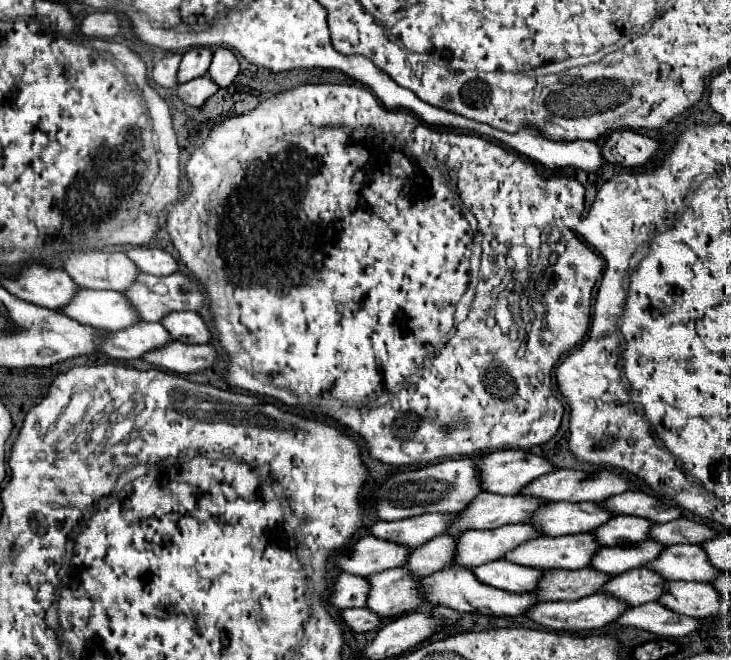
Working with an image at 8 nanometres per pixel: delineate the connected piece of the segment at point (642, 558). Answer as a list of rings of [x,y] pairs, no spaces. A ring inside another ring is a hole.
[[[642,540],[642,542],[630,544],[630,546],[598,548],[590,560],[590,568],[598,570],[602,574],[608,574],[608,576],[616,576],[626,570],[646,566],[660,554],[660,550],[664,550],[664,546],[660,546],[652,540]]]

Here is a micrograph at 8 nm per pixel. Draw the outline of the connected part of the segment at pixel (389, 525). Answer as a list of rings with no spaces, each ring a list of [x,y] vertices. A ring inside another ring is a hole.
[[[422,514],[398,522],[376,522],[370,528],[370,536],[396,542],[406,548],[418,548],[420,544],[444,534],[454,514]]]

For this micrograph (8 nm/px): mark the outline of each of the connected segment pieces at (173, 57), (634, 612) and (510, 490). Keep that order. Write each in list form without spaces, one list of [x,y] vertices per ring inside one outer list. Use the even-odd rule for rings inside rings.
[[[170,54],[170,56],[162,58],[160,62],[156,62],[154,70],[152,70],[152,80],[162,88],[174,88],[180,60],[182,60],[180,54]]]
[[[648,602],[642,606],[634,606],[634,608],[626,608],[624,614],[620,614],[620,618],[614,622],[626,628],[638,628],[638,630],[646,630],[658,636],[686,636],[690,632],[694,632],[700,624],[700,620],[696,618],[688,618],[688,616],[678,616],[674,612],[670,612],[668,608],[662,608],[658,602]]]
[[[496,450],[476,462],[480,488],[492,494],[518,494],[534,478],[554,470],[542,456],[520,450]]]

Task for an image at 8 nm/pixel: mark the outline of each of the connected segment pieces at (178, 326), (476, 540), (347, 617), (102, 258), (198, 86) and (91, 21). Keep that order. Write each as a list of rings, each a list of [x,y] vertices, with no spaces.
[[[170,312],[160,322],[172,340],[184,344],[206,344],[210,340],[210,330],[196,312]]]
[[[508,524],[494,530],[466,530],[456,540],[456,566],[476,568],[478,564],[500,560],[508,550],[538,536],[538,530],[530,524]]]
[[[350,608],[340,614],[340,620],[344,626],[348,626],[352,632],[368,632],[374,630],[380,624],[380,618],[368,612],[368,608]]]
[[[74,252],[64,270],[80,288],[124,292],[138,276],[138,268],[122,252]]]
[[[200,76],[200,78],[194,78],[190,82],[180,84],[176,92],[184,104],[202,106],[212,94],[218,92],[218,88],[216,88],[216,84],[212,84],[212,80],[208,76]]]
[[[92,12],[80,22],[80,32],[88,38],[112,38],[120,30],[120,20],[112,12]]]

